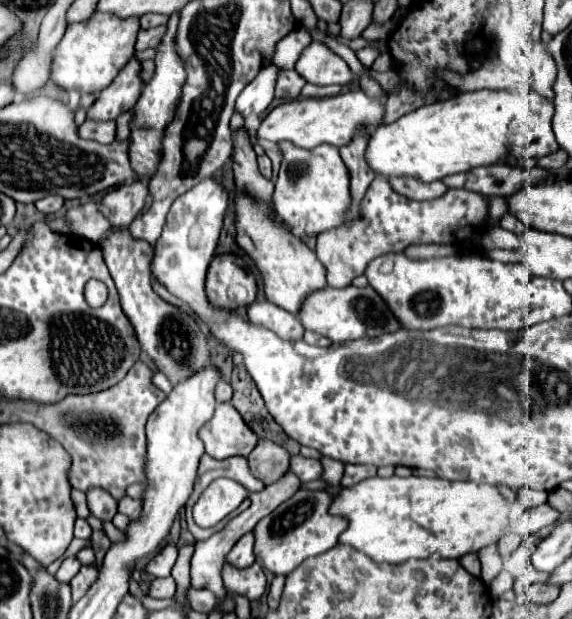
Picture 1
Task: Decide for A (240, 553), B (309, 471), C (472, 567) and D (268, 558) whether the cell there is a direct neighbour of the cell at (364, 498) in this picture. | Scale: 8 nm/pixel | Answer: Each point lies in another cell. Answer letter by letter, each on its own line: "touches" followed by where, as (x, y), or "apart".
A: apart
B: apart
C: touches (468, 553)
D: touches (337, 516)

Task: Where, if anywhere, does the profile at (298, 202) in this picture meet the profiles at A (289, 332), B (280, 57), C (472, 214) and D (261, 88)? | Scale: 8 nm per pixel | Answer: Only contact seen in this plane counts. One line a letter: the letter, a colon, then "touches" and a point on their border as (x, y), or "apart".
A: apart
B: apart
C: touches (330, 229)
D: apart

